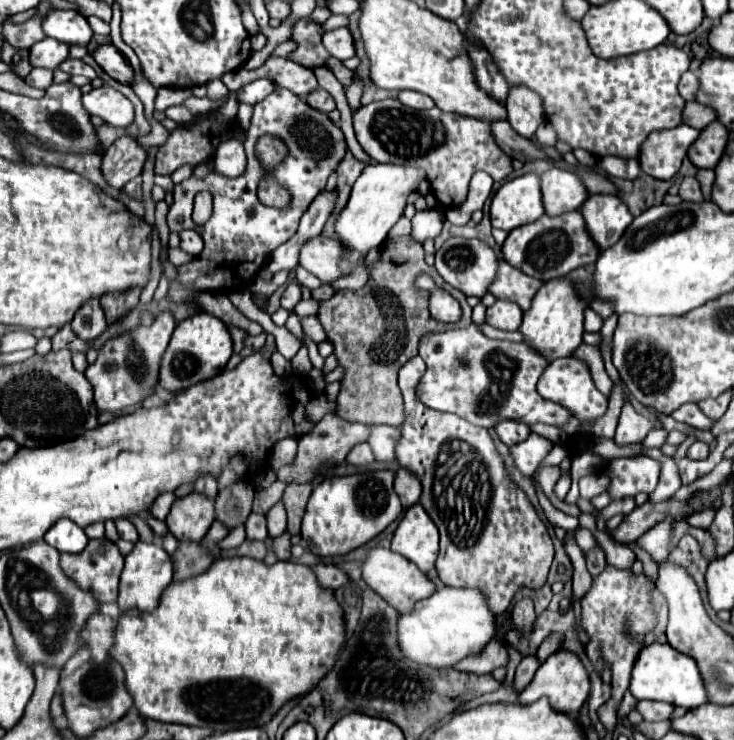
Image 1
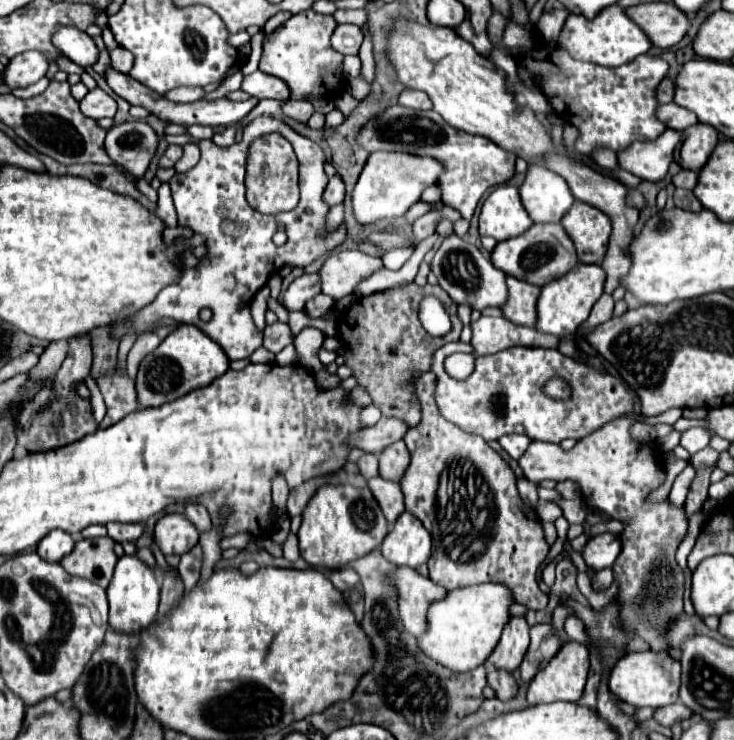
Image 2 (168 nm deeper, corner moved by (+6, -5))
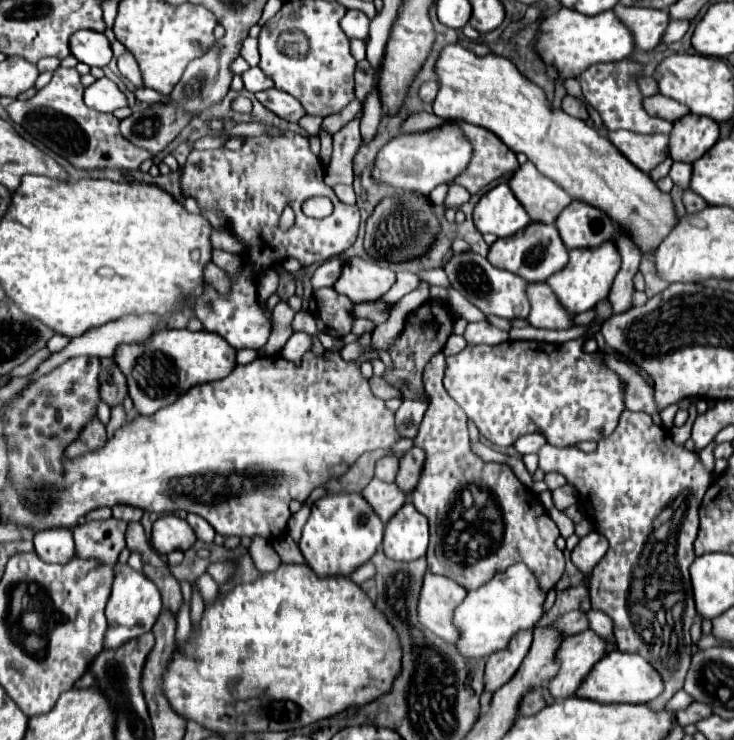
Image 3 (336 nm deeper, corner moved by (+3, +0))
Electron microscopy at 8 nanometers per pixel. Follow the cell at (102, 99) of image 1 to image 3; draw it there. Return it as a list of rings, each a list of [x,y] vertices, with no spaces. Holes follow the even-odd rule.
[[[100,78],[86,88],[84,102],[88,108],[94,108],[98,112],[114,112],[116,108],[126,106],[126,96],[114,82],[110,82],[108,78]]]

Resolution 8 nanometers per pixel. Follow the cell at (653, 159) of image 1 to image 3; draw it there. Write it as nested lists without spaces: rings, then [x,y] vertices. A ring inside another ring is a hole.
[[[608,132],[608,140],[642,172],[650,172],[668,156],[668,134]]]

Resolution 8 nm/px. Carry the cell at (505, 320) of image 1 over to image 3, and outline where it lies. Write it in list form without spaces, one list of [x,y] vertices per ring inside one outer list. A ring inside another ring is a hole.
[[[482,320],[482,322],[468,324],[464,338],[468,344],[500,344],[500,342],[506,342],[510,336],[506,330],[500,330],[490,322]]]

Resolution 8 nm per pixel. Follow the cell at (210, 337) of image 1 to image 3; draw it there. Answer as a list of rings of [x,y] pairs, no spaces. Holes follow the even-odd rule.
[[[162,330],[142,344],[120,346],[116,352],[116,362],[120,362],[120,370],[124,370],[128,392],[136,410],[148,416],[172,404],[194,384],[226,378],[226,374],[236,366],[236,350],[228,346],[224,338],[208,330]]]

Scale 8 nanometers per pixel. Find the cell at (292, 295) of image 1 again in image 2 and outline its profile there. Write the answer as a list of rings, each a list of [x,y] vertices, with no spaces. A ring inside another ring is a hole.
[[[303,273],[301,277],[297,277],[289,289],[283,295],[283,305],[289,311],[301,311],[305,307],[305,303],[321,293],[321,283],[319,283],[319,275],[317,273]]]

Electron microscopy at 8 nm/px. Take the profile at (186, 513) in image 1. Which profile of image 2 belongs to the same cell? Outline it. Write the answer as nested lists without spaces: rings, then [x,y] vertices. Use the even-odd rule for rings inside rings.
[[[163,515],[155,525],[155,543],[163,555],[183,555],[199,541],[199,533],[185,515]]]

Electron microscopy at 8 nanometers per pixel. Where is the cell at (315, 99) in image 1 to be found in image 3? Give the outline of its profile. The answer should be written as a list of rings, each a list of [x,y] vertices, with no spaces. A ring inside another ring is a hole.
[[[276,88],[258,92],[256,98],[260,100],[260,104],[264,104],[268,110],[276,112],[280,118],[284,118],[288,122],[298,122],[306,114],[304,106],[294,96],[290,96],[288,92],[276,90]]]

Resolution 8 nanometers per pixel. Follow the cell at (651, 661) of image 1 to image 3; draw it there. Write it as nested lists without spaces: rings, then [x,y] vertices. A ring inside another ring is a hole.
[[[612,650],[606,654],[594,668],[592,674],[586,678],[584,686],[576,692],[580,698],[592,698],[598,702],[630,702],[630,704],[646,704],[658,698],[664,692],[662,676],[652,668],[652,664],[642,658],[640,654]]]

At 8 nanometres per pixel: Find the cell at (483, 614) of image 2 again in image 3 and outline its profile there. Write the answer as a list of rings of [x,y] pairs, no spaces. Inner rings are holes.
[[[510,566],[506,572],[496,574],[484,586],[468,592],[464,602],[456,606],[452,622],[458,630],[458,640],[454,642],[454,648],[464,658],[486,658],[492,652],[504,650],[516,630],[534,628],[534,624],[542,618],[544,598],[546,596],[540,594],[536,578],[532,578],[528,566]]]

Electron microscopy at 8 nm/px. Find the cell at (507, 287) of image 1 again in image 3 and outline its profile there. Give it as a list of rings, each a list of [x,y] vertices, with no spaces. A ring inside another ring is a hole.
[[[530,282],[526,288],[526,296],[530,302],[530,314],[528,322],[536,328],[570,328],[572,318],[560,310],[560,304],[556,302],[556,296],[548,290],[546,282]]]

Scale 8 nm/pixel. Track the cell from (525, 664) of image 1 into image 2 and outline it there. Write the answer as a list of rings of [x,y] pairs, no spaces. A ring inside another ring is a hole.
[[[533,625],[531,627],[531,645],[527,649],[527,655],[519,667],[521,679],[525,683],[529,683],[537,671],[541,669],[541,665],[545,667],[551,657],[561,649],[563,639],[561,635],[555,631],[555,627],[551,625]]]

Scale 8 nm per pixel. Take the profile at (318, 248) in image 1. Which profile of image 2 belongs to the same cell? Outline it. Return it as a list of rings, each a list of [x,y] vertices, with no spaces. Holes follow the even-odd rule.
[[[339,251],[327,257],[321,275],[321,289],[325,295],[333,299],[341,299],[351,295],[357,285],[383,269],[383,261],[379,257],[365,255],[361,251]]]

